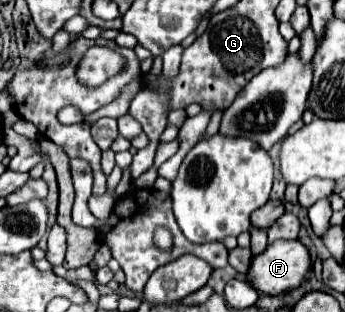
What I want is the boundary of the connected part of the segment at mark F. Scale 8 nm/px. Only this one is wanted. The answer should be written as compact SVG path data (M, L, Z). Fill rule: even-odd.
M275 241L261 255L253 255L251 267L247 271L247 283L255 287L261 295L279 295L299 287L311 269L311 257L303 243L299 241Z

